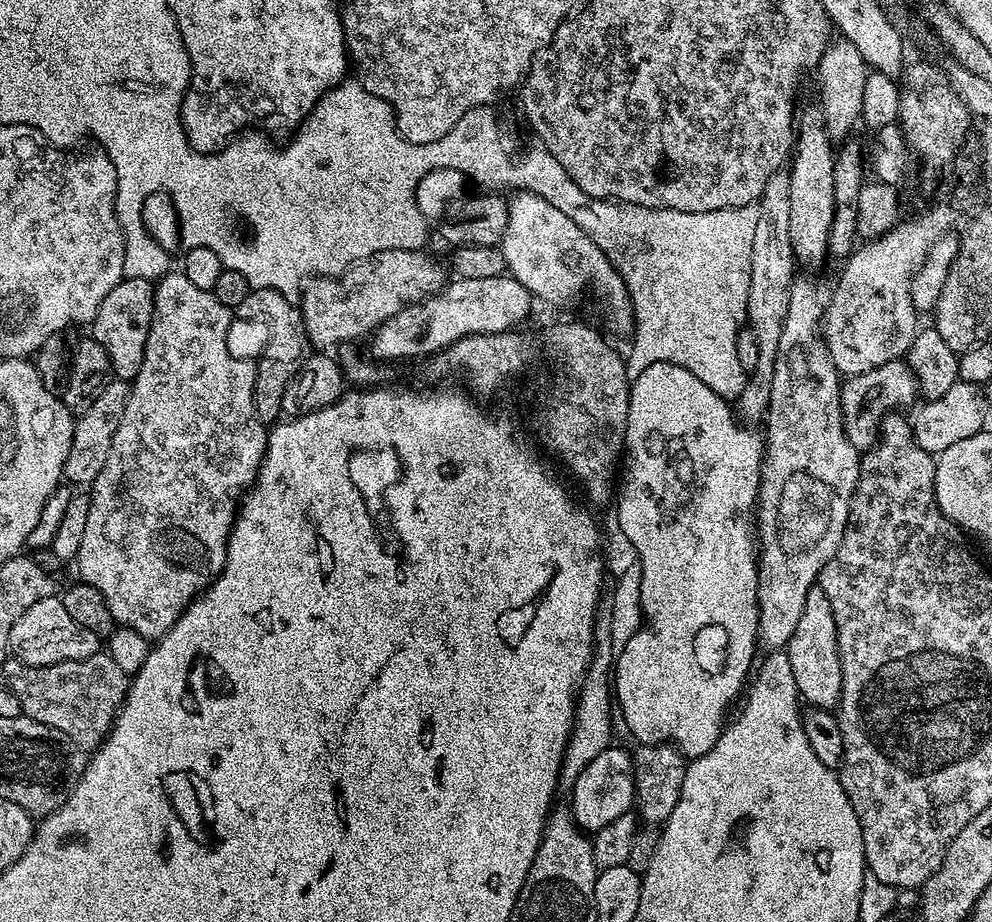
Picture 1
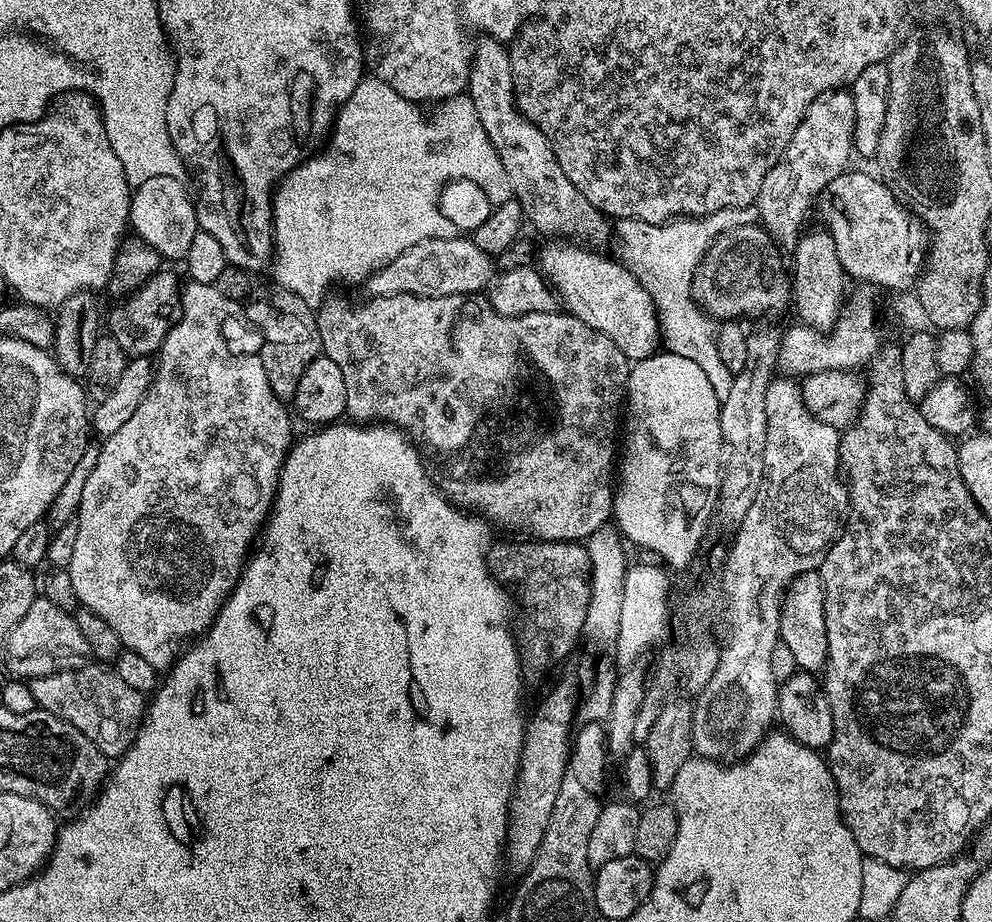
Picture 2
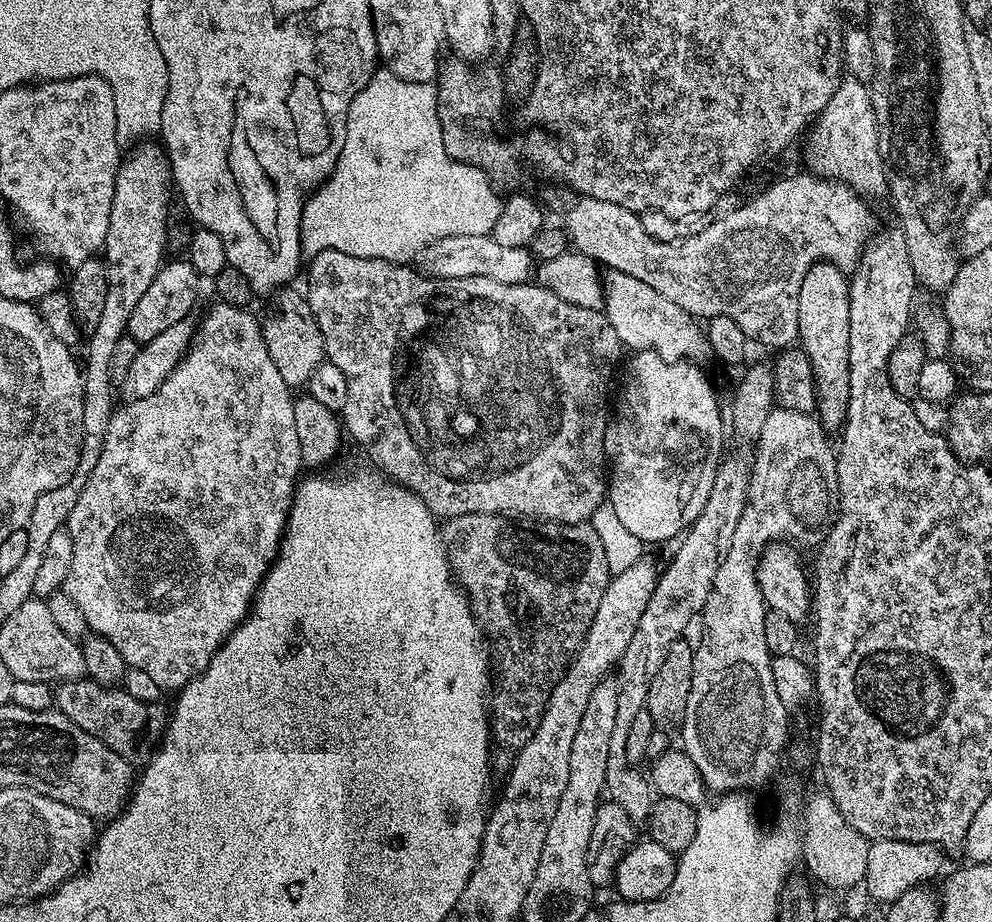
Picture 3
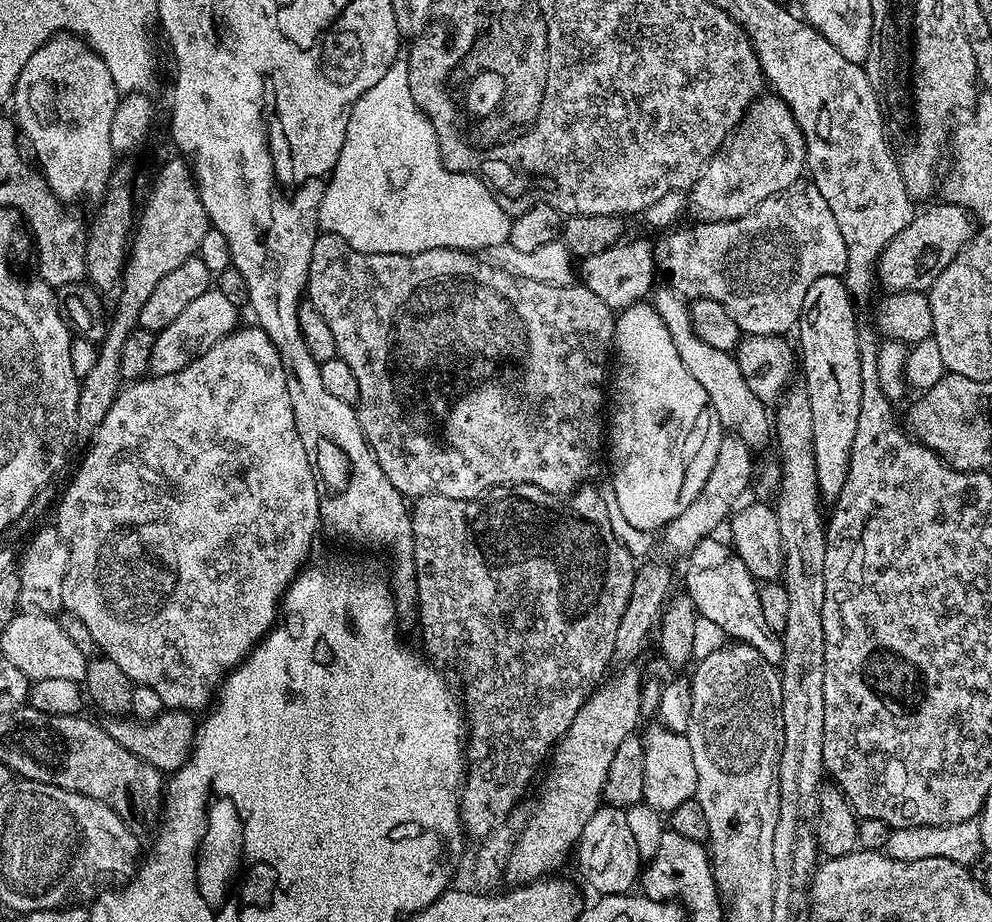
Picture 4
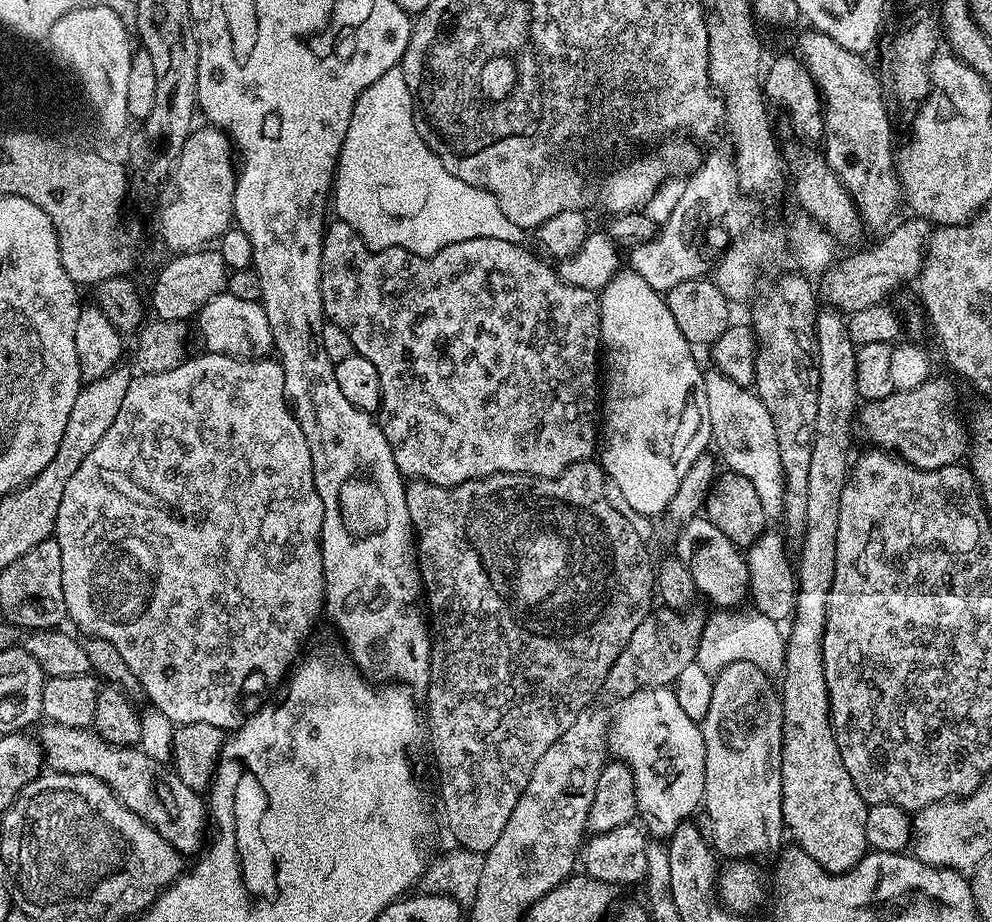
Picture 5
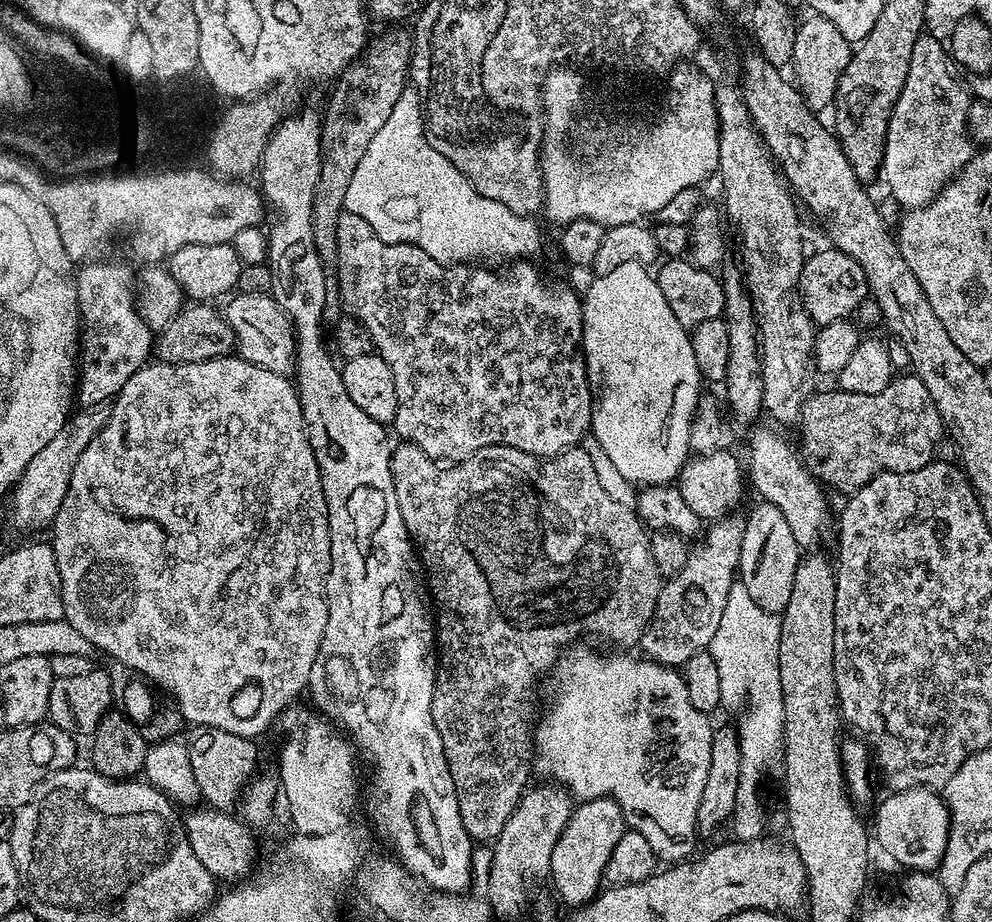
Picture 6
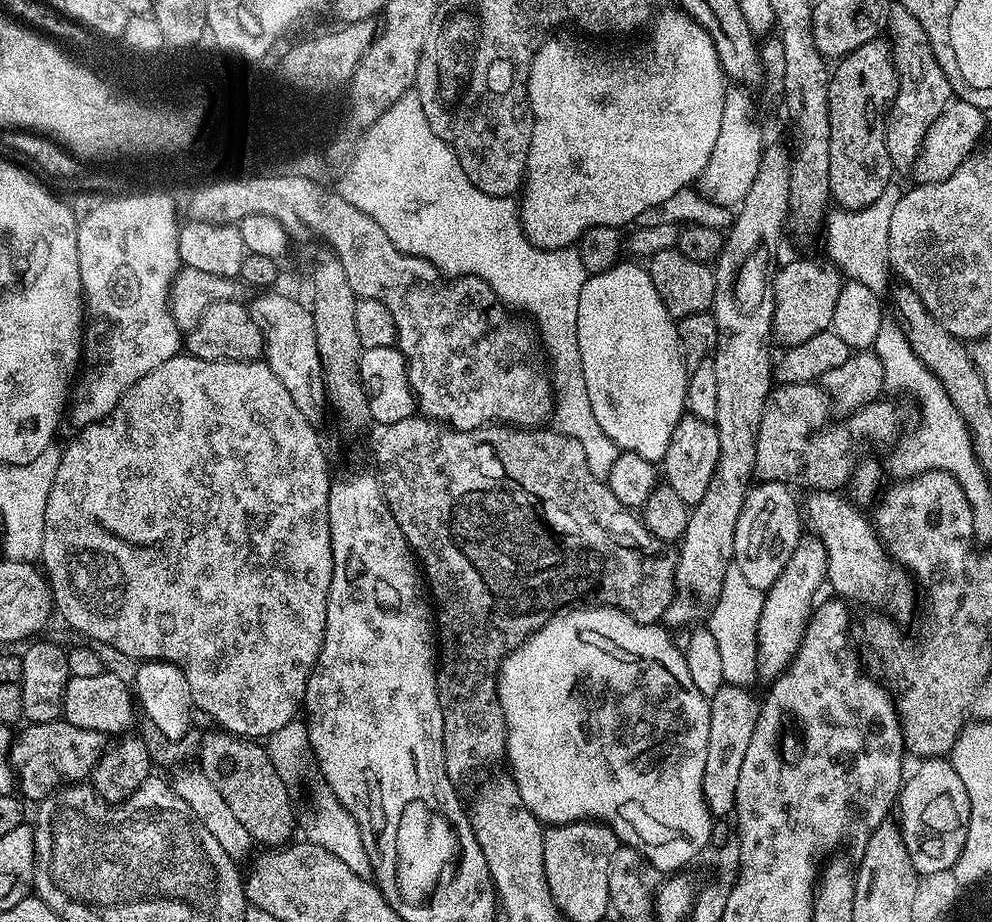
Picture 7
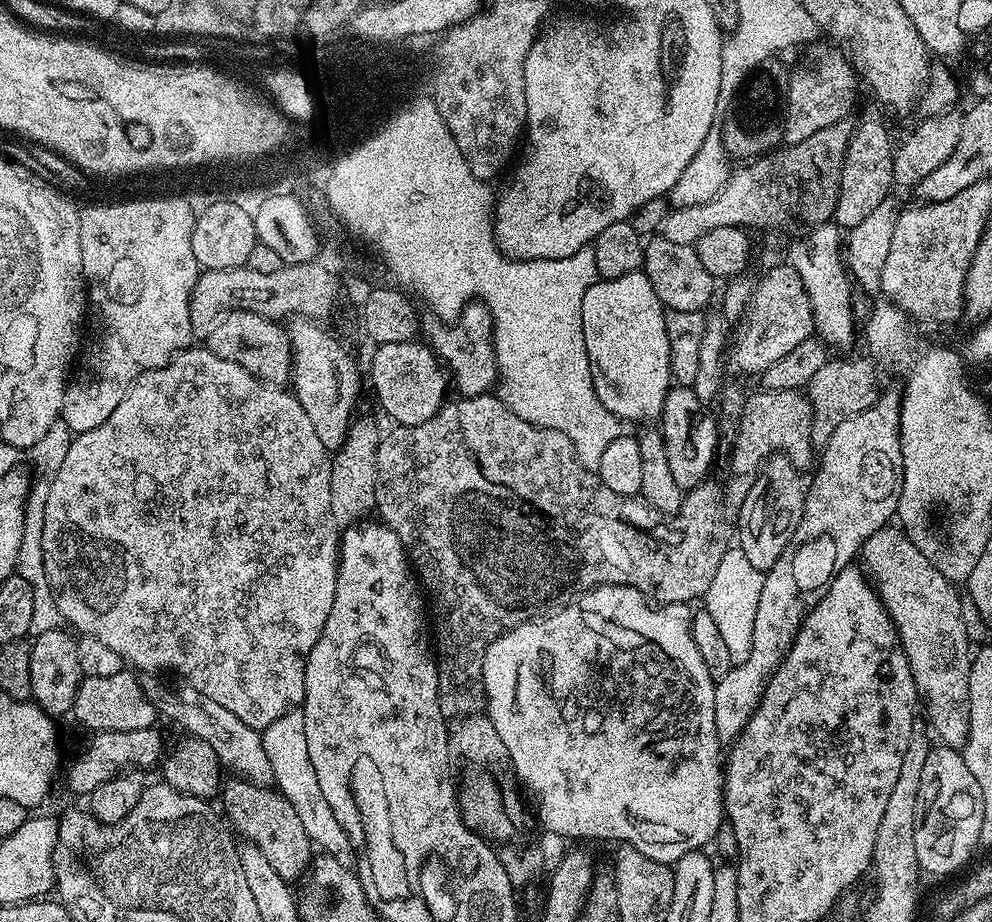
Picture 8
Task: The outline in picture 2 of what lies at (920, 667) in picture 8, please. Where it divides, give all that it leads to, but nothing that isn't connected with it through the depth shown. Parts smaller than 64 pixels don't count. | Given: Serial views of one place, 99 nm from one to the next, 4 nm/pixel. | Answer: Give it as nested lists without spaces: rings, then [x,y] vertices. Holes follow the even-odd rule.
[[[556,238],[548,243],[552,244],[539,249],[538,268],[569,314],[606,334],[630,362],[644,360],[657,351],[661,341],[658,313],[642,282],[624,263],[580,242]]]

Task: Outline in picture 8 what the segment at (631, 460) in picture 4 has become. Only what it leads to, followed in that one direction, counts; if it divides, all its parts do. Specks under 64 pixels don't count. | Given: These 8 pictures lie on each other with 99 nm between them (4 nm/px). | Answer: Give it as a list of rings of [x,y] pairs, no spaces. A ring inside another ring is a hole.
[[[644,271],[622,274],[622,278],[597,279],[582,298],[582,334],[586,342],[586,358],[590,358],[590,374],[602,406],[621,422],[633,420],[636,426],[659,421],[666,394],[674,381],[670,370],[670,340],[666,338],[666,309],[654,294],[650,278]]]

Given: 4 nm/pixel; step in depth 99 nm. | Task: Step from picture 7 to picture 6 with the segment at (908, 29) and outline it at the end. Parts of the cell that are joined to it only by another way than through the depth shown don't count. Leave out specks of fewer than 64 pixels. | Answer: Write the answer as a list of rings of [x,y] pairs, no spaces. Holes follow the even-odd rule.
[[[921,34],[914,42],[912,65],[908,71],[908,80],[904,83],[902,94],[892,108],[892,121],[888,124],[884,139],[884,162],[882,181],[888,187],[893,201],[901,209],[921,208],[935,200],[953,178],[960,175],[971,162],[974,155],[974,141],[968,130],[968,110],[970,92],[958,77],[952,73],[953,61],[948,51],[938,42],[938,38]]]

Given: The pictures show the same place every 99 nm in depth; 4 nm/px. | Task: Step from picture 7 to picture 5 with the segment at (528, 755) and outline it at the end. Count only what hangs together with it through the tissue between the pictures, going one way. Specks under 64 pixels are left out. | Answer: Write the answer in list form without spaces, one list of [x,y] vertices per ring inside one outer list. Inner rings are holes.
[[[671,687],[640,688],[619,701],[616,713],[610,716],[608,746],[617,761],[623,761],[633,772],[638,820],[653,837],[669,838],[677,826],[689,819],[698,808],[698,724],[678,706]]]

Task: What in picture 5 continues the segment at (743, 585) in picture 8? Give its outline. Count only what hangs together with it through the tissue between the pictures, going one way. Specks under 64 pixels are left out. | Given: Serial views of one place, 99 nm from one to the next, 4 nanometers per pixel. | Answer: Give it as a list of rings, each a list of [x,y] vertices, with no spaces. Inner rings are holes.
[[[716,610],[713,611],[713,616],[709,615],[705,619],[704,629],[700,635],[696,651],[696,663],[702,666],[702,670],[715,674],[721,668],[730,666],[734,662],[750,662],[754,666],[758,666],[758,670],[762,670],[766,675],[773,678],[779,677],[784,670],[784,645],[786,643],[786,636],[781,625],[775,620],[766,618],[766,614],[761,612],[755,610],[740,611],[744,610]]]

